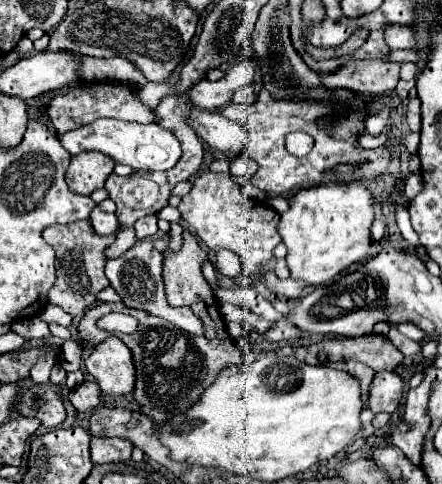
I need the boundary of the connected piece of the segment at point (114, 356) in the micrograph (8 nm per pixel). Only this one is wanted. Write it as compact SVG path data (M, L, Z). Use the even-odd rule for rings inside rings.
M118 337L94 345L84 365L104 393L128 395L134 391L132 351Z

